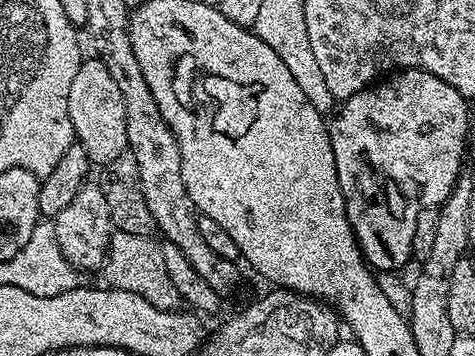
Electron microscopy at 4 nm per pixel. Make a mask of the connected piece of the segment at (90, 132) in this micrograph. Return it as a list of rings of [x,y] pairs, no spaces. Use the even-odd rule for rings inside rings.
[[[97,58],[83,59],[72,87],[68,90],[68,118],[72,118],[74,139],[84,146],[91,165],[104,166],[128,150],[128,118],[124,115],[124,98],[108,66]]]

